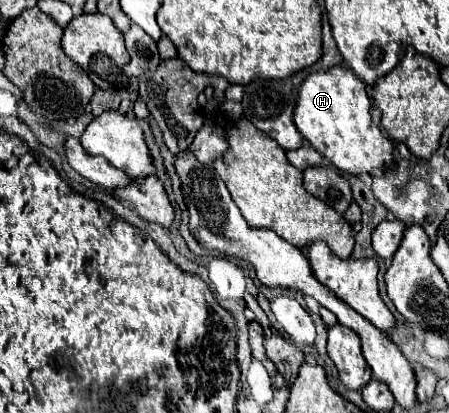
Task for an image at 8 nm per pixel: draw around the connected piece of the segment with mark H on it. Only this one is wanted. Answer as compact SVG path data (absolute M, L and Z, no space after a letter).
M335 65L325 71L317 71L303 81L295 105L295 125L311 147L315 147L323 157L327 157L337 169L345 173L373 173L375 169L389 169L393 165L393 141L389 141L381 127L373 123L371 99L367 95L365 83L345 65Z

